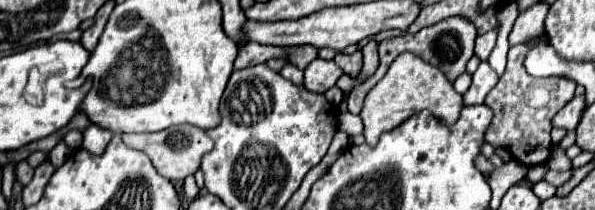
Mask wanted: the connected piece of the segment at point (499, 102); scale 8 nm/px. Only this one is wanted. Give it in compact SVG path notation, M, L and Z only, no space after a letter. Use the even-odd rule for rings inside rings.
M522 44L510 48L508 52L508 66L504 74L500 76L498 84L488 92L484 104L494 112L494 118L486 130L486 142L496 146L502 146L511 153L512 158L522 162L524 166L536 166L544 164L550 156L550 130L552 130L552 118L554 114L564 108L574 98L574 82L568 82L566 78L532 78L524 70L524 56L526 50ZM526 92L546 92L546 98L542 94L542 102L530 100L526 102Z

